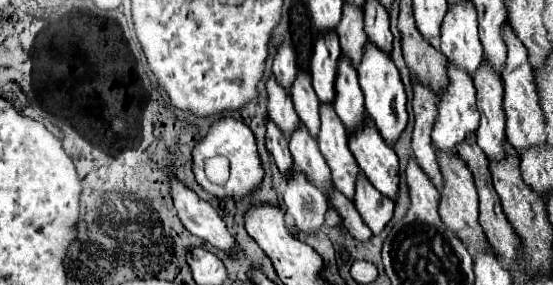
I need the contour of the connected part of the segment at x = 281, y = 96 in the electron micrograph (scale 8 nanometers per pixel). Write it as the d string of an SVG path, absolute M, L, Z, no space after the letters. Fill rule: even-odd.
M268 79L266 81L266 91L268 91L268 101L266 101L266 107L268 107L268 115L270 119L282 129L282 133L286 137L290 137L290 133L298 127L300 119L294 111L294 105L292 105L292 97L288 91L284 91L276 79Z

